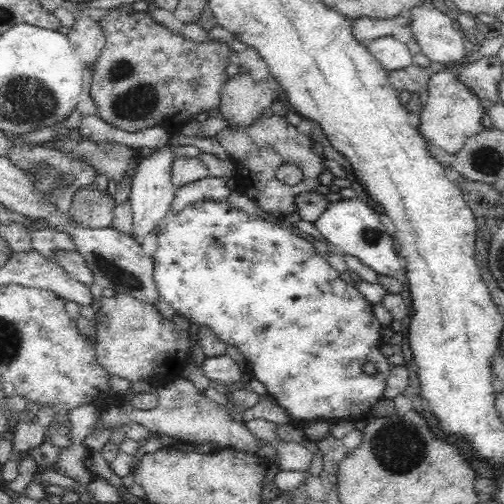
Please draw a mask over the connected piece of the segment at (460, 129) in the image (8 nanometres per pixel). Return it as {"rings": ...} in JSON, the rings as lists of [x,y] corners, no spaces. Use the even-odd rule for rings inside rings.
{"rings":[[[452,67],[449,71],[451,77],[440,74],[430,80],[427,85],[430,93],[428,105],[423,108],[420,124],[416,127],[428,145],[436,146],[451,156],[455,156],[462,150],[468,138],[484,129],[481,120],[485,113],[481,100],[464,84],[461,84],[461,80],[454,75],[454,69],[457,67]]]}

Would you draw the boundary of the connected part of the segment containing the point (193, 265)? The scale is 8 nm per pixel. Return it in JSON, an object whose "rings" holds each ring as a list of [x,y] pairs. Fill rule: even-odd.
{"rings":[[[207,199],[185,207],[178,213],[178,216],[174,216],[170,220],[170,224],[166,228],[160,230],[157,237],[158,248],[153,258],[153,277],[161,298],[168,302],[178,314],[189,318],[190,322],[203,325],[204,328],[215,333],[220,341],[225,342],[228,346],[232,345],[238,348],[243,353],[251,376],[264,385],[267,395],[274,399],[280,408],[284,408],[289,416],[288,422],[294,428],[302,429],[309,422],[319,420],[332,423],[337,423],[340,420],[356,421],[358,417],[370,412],[374,404],[384,399],[384,389],[392,366],[388,362],[388,357],[381,353],[381,322],[374,316],[372,304],[364,299],[356,287],[352,288],[352,286],[344,284],[344,281],[340,279],[339,272],[332,269],[324,256],[320,258],[314,252],[312,244],[304,240],[304,235],[288,231],[282,223],[271,224],[262,220],[260,216],[248,216],[246,212],[230,206],[227,201],[214,202]],[[367,362],[376,364],[375,374],[364,372],[364,364]]]}

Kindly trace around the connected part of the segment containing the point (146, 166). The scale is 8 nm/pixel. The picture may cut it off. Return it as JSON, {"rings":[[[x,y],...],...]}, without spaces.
{"rings":[[[170,144],[154,149],[149,156],[140,158],[129,193],[129,201],[134,214],[133,239],[138,243],[142,242],[149,232],[154,231],[170,213],[171,202],[177,189],[171,181],[172,163],[175,162],[176,157]]]}

